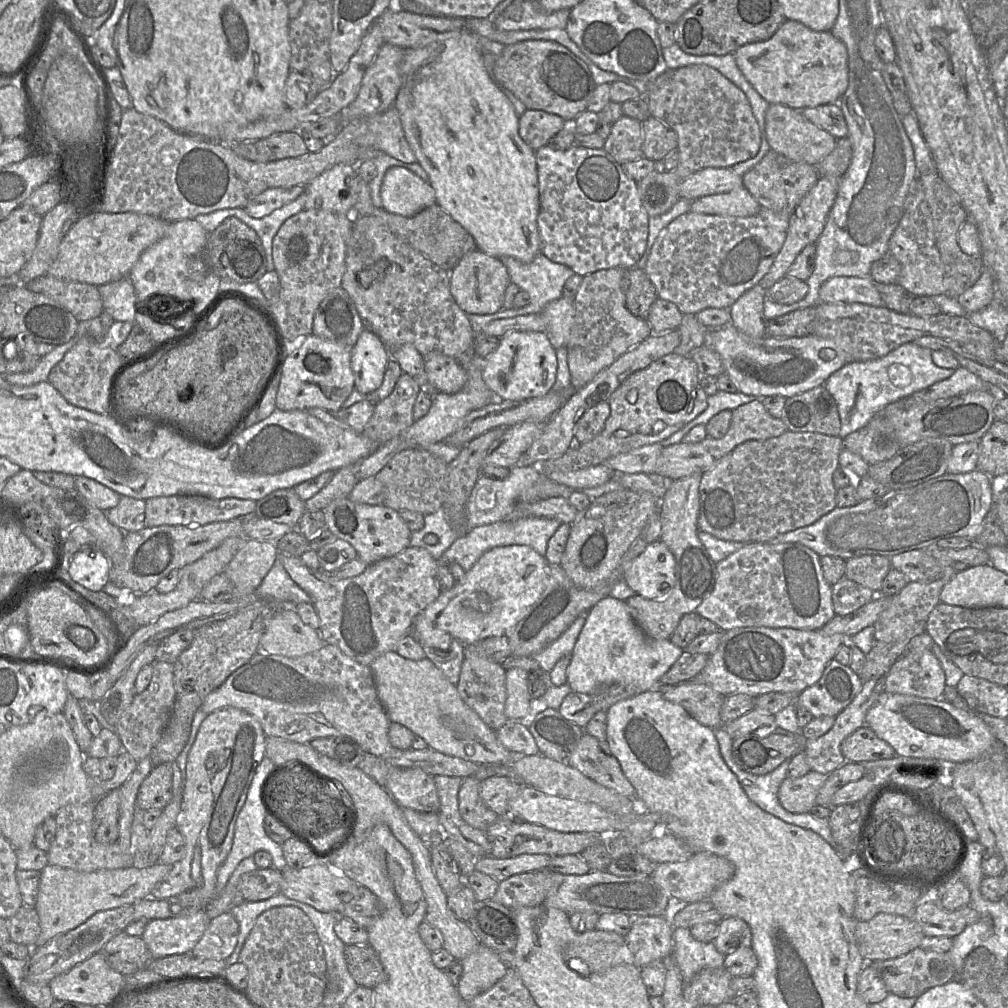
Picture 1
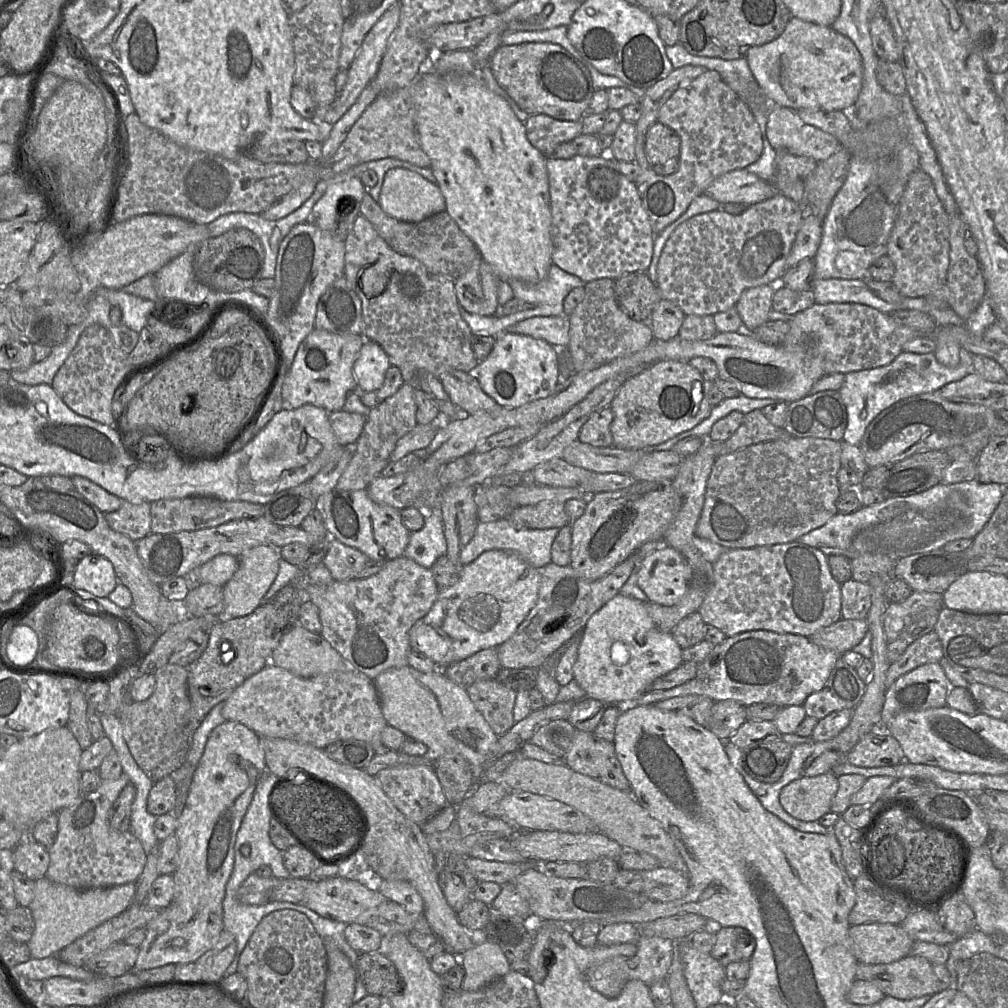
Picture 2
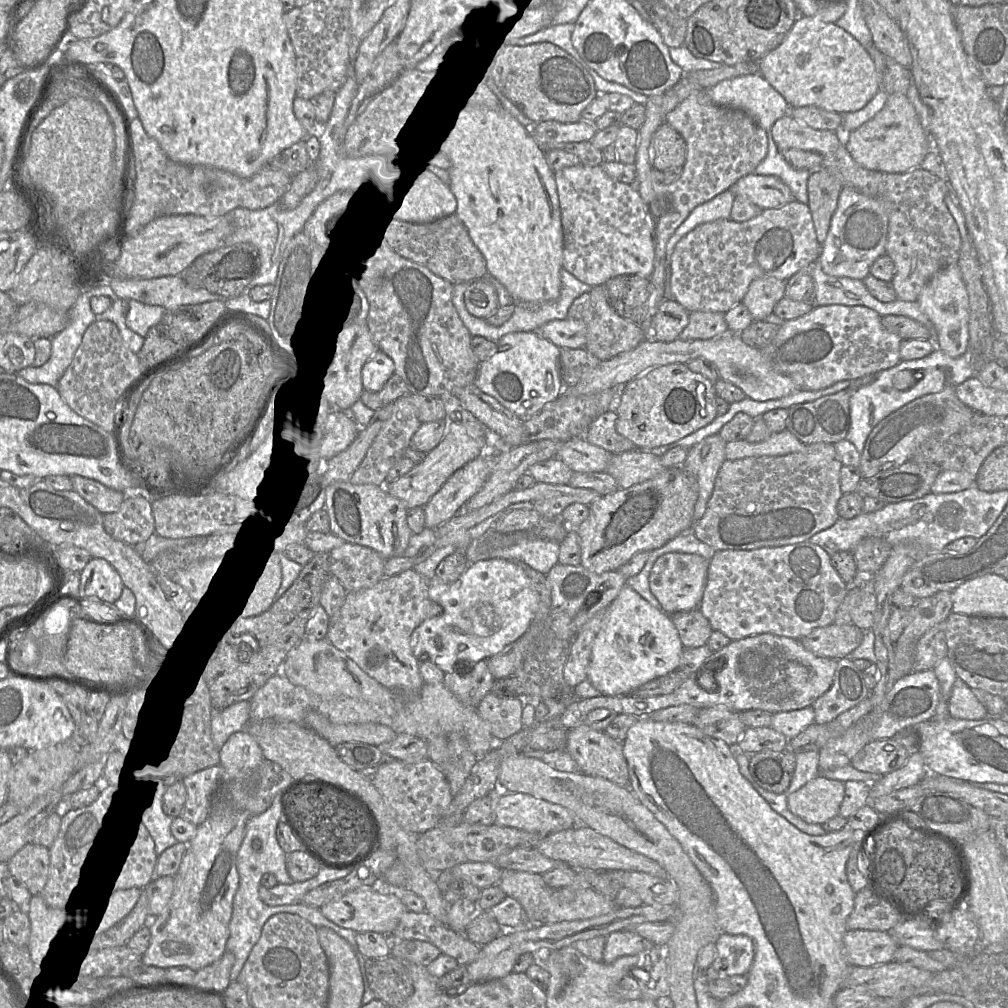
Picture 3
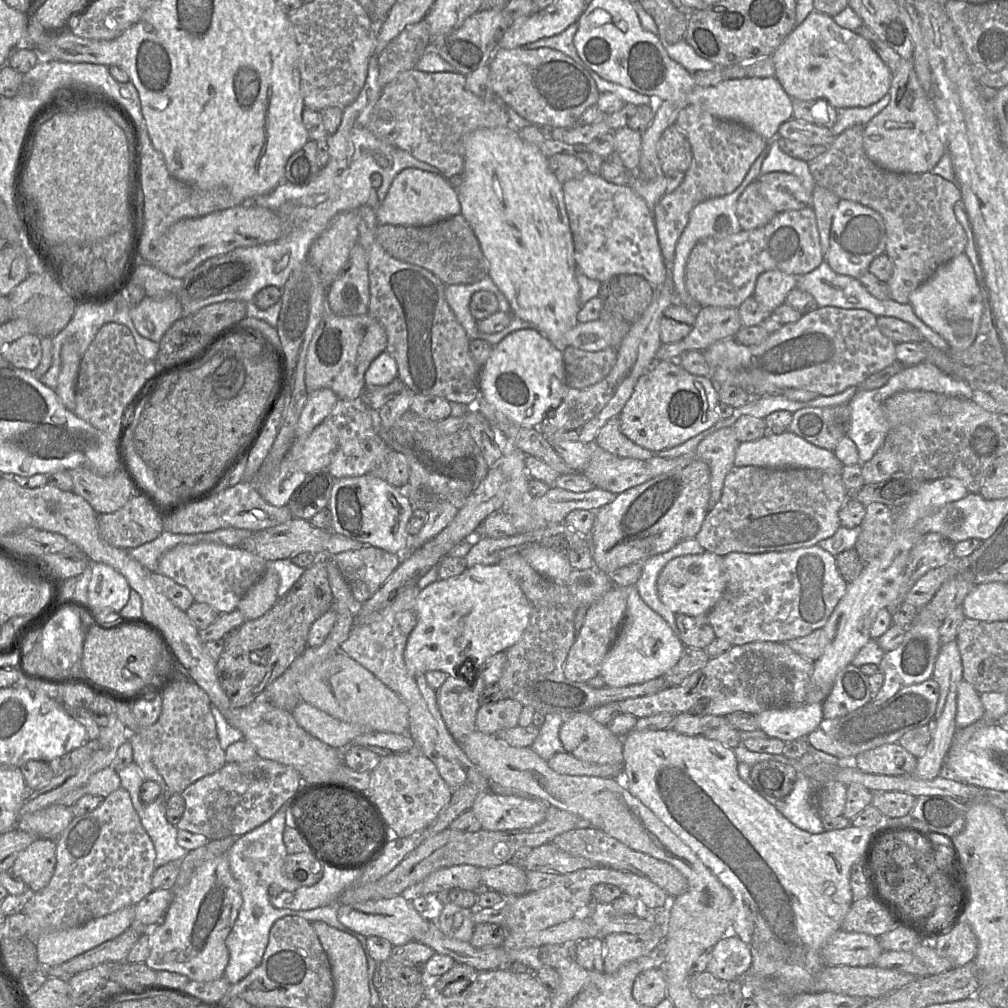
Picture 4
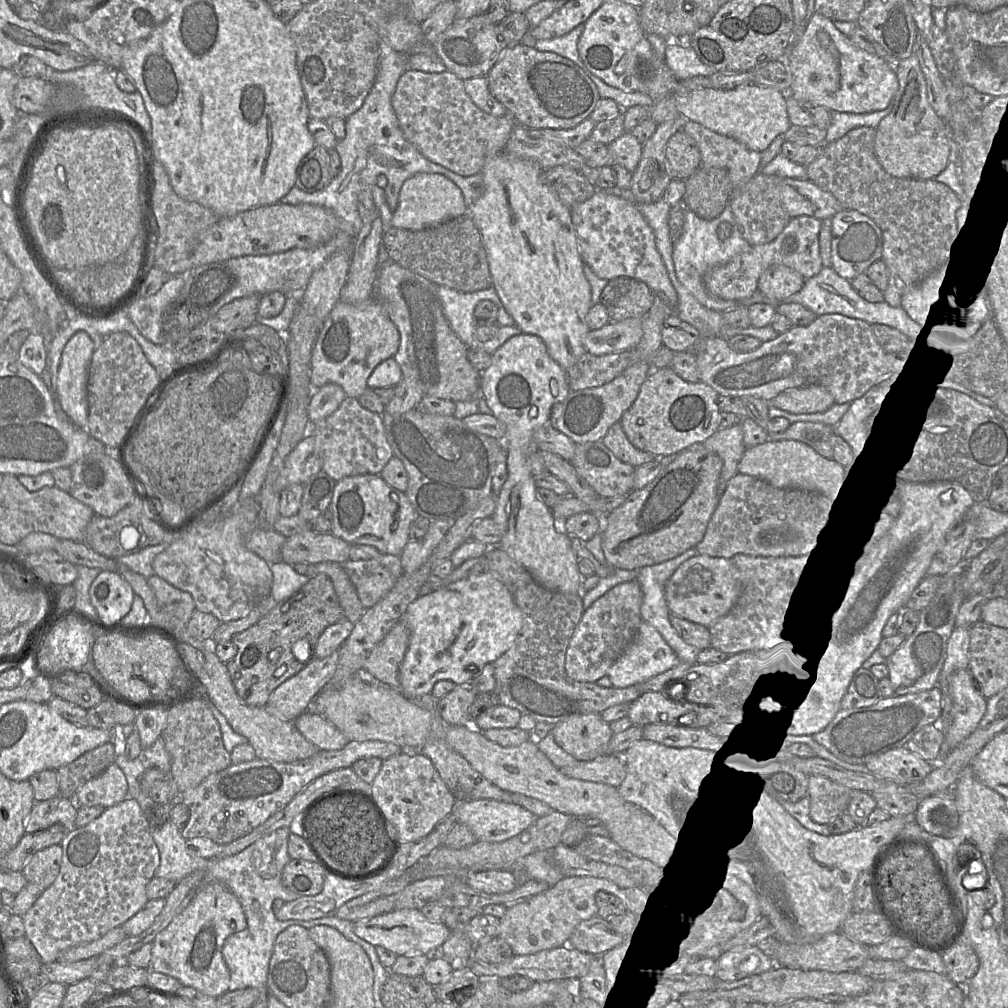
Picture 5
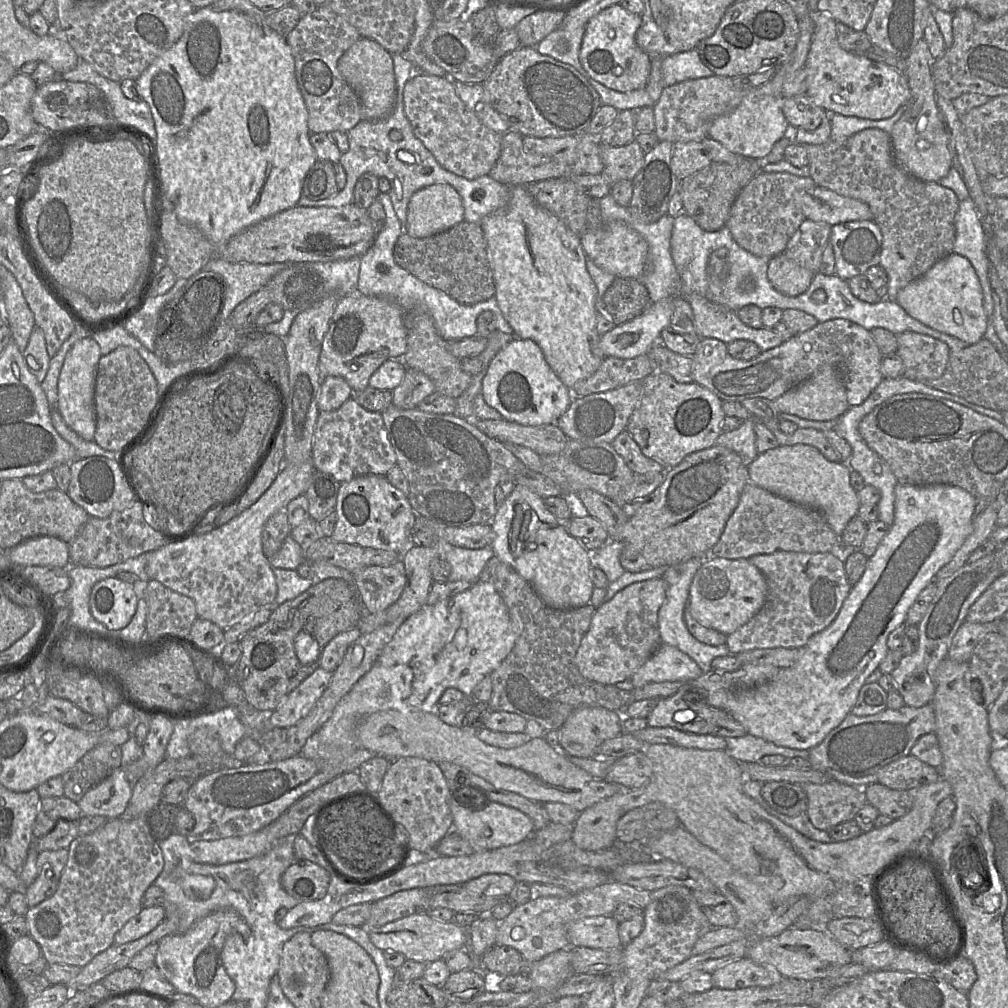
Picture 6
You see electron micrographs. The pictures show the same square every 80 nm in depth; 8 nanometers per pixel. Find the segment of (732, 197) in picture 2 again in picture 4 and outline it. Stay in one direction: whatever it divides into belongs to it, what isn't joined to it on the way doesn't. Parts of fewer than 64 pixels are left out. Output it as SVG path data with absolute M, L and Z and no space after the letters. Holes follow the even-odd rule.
M772 172L759 176L758 179L760 193L777 213L811 207L812 192L808 192L796 176Z

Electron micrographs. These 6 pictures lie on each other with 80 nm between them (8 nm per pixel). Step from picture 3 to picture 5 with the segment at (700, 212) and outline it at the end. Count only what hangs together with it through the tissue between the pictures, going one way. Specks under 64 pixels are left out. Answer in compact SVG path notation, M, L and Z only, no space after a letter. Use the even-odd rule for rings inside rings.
M729 204L719 217L712 220L700 218L693 211L686 210L682 233L679 239L673 243L672 259L676 277L701 305L718 312L728 311L738 306L748 307L754 303L771 304L758 289L750 298L735 301L725 300L711 294L704 285L703 277L708 269L728 262L734 256L749 251L751 247L743 238Z

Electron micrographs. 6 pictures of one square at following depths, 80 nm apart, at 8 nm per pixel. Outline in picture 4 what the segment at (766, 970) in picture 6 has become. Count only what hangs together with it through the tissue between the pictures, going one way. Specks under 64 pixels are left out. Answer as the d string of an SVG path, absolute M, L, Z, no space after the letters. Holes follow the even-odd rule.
M725 936L711 949L711 960L707 967L715 978L726 982L740 980L752 965L749 944L738 937Z

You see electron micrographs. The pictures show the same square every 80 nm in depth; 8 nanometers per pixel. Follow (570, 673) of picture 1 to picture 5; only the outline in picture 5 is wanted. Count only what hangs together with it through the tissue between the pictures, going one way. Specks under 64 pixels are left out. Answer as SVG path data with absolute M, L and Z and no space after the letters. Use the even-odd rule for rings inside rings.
M642 621L635 638L610 667L607 677L609 678L612 687L625 688L643 683L672 669L681 662L681 659L656 628L648 622Z

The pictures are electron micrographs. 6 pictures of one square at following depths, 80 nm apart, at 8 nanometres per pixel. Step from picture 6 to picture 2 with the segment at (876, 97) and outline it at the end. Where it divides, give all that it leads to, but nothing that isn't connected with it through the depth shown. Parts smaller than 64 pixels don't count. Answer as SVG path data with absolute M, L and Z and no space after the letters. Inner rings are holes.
M792 17L778 38L751 47L744 58L754 80L772 105L794 111L844 111L856 102L862 88L863 63L859 50L848 37L831 26Z

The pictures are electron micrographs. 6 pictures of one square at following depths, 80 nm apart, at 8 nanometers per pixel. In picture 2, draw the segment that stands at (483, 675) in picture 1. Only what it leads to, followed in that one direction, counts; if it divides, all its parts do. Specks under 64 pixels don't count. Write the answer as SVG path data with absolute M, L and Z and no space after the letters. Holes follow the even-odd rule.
M489 679L474 682L466 692L497 736L504 735L513 727L516 691L496 679Z

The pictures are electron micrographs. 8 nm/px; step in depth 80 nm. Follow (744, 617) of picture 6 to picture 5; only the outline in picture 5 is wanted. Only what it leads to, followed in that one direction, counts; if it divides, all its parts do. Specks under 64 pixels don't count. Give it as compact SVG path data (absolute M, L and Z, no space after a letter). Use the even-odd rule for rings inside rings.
M696 554L685 560L665 585L665 597L672 614L706 627L726 615L742 592L741 576L731 559Z

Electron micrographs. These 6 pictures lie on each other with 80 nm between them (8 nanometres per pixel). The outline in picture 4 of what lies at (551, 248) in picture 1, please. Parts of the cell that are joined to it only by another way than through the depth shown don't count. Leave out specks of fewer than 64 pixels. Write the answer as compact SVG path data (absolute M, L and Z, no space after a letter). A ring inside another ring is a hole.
M586 172L563 183L562 191L578 272L601 283L617 275L642 276L653 288L665 283L666 266L652 212L630 185L616 185Z

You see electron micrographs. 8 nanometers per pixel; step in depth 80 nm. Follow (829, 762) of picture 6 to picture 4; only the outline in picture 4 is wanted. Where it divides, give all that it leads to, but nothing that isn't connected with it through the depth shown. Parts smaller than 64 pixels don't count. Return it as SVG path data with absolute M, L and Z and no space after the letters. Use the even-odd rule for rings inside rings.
M932 677L922 683L900 689L894 696L878 705L866 704L844 716L823 720L806 738L800 739L808 739L808 743L814 748L837 758L855 758L860 753L878 746L898 743L899 739L908 731L927 725L936 712L938 700L939 685Z

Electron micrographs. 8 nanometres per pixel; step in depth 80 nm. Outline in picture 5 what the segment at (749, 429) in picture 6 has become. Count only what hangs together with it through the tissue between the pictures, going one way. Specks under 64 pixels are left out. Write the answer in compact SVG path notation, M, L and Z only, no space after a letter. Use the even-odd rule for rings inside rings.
M741 425L718 429L702 443L702 446L718 454L723 461L720 474L722 494L727 482L738 473L738 464L746 450Z

